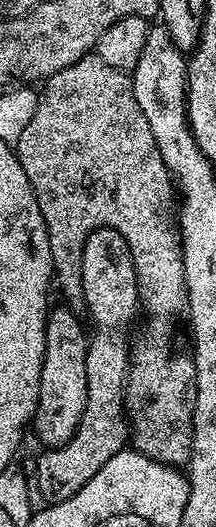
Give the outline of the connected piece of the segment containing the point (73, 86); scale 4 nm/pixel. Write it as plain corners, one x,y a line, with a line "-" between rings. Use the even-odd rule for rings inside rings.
96,55
84,56
64,67
64,71
52,75
41,86
38,106
32,119
28,119
28,127
24,127
24,135
20,135
16,142
16,152
20,167
24,167
24,175
28,175
28,183
32,183
40,215
44,215
48,247
52,251
54,264
53,280
56,289
66,296
67,306
83,304
80,292
80,239
85,239
96,229
115,229
128,243
138,280
140,309
143,314
150,316
146,334
142,337
142,349
133,350
126,378
124,400
128,425
132,430
132,445
153,461
175,467
185,466
192,451
194,404
198,388
193,356
189,352
173,353
170,350
174,317
181,313
183,316
187,308
182,242
172,216
176,205
176,185
164,159
160,159
160,147
156,147
156,139
152,139
152,127
148,127
148,119
144,111
140,111
140,103
136,103
133,80
123,70
108,67
108,63

